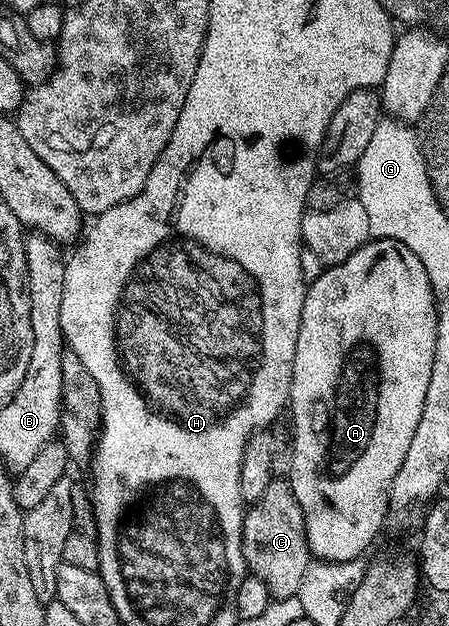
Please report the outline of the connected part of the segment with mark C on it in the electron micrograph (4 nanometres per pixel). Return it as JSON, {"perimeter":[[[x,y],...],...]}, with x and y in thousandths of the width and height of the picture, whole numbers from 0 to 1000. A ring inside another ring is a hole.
{"perimeter":[[[610,767],[584,786],[572,802],[546,813],[539,837],[539,882],[552,903],[552,917],[590,935],[608,957],[657,955],[690,903],[690,880],[682,863],[677,819],[655,799],[648,773]]]}

